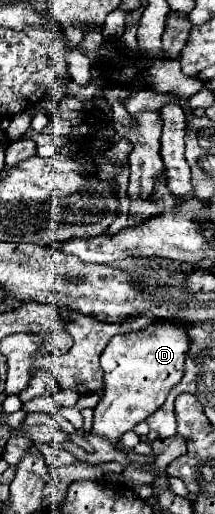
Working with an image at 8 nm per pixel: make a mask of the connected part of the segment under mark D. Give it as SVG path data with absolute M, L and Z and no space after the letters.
M173 314L171 318L149 324L143 330L111 338L101 354L105 388L99 404L95 406L93 434L107 438L115 446L125 432L133 430L135 424L147 420L147 416L163 406L171 388L175 388L175 384L183 378L185 356L191 344L187 328L189 324L179 314Z

